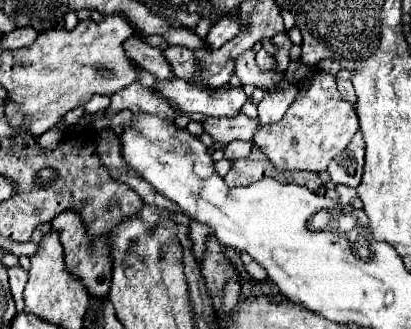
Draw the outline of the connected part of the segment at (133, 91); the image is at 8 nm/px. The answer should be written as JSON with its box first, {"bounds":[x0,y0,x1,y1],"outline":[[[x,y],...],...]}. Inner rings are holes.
{"bounds":[107,82,177,120],"outline":[[[139,82],[115,92],[111,96],[111,106],[109,106],[107,114],[113,116],[113,114],[117,114],[125,108],[129,108],[133,112],[133,116],[137,116],[137,112],[149,112],[149,114],[157,114],[165,120],[175,120],[177,118],[177,114],[173,112],[173,108],[167,100],[157,98],[155,92],[143,88]]]}

